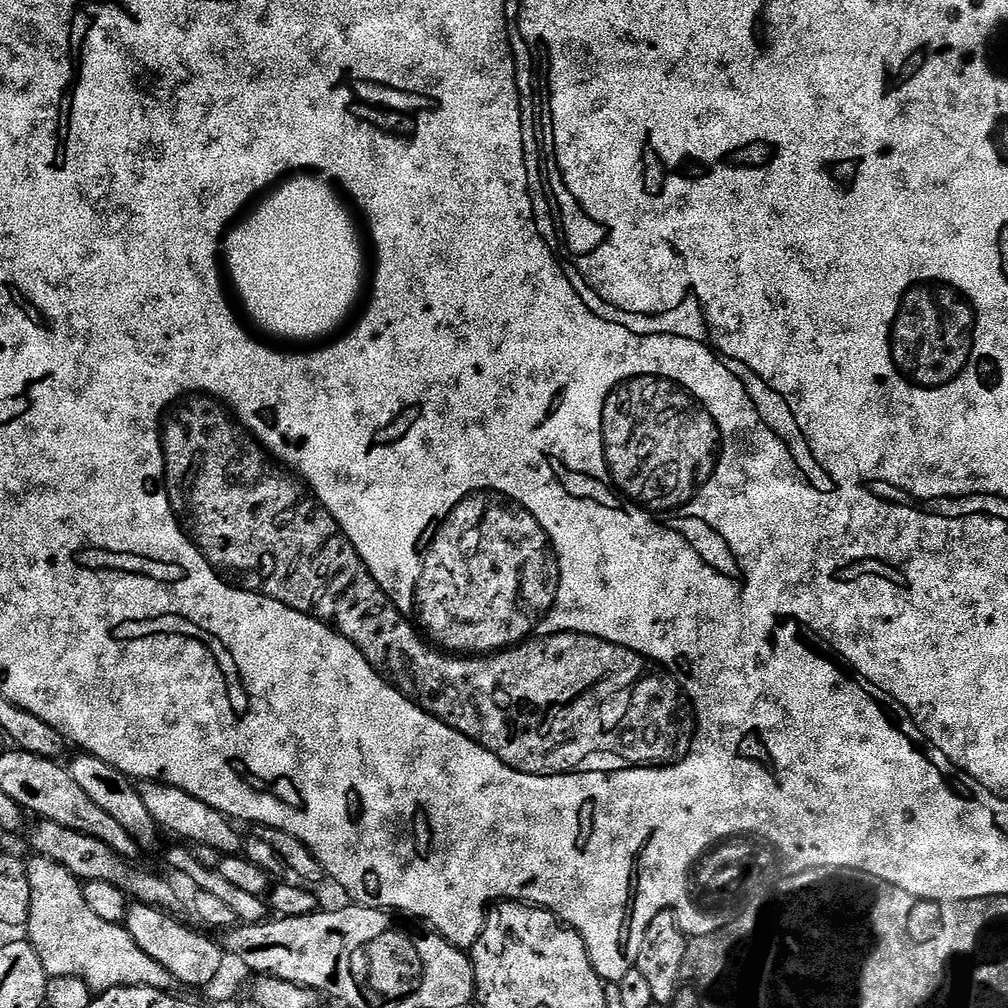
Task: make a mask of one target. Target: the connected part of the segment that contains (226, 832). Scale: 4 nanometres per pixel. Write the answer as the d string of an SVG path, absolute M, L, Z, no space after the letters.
M155 780L143 781L139 790L142 802L146 810L150 810L150 818L154 818L157 829L164 831L165 828L170 835L181 836L184 839L181 841L192 846L210 846L210 850L218 850L224 856L235 856L241 851L242 836L236 833L237 825L218 810L206 806L206 802L186 794L186 790L178 790L169 784L157 784Z

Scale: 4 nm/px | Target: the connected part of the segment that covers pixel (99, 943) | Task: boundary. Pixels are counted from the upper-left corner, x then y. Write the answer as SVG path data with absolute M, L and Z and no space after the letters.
M33 855L31 859L27 861L30 918L26 936L38 958L42 958L42 966L49 977L82 978L82 982L86 982L96 994L108 992L111 988L153 988L172 992L177 987L170 970L154 962L154 958L134 942L124 924L106 922L86 906L81 881L70 874L66 866L45 856Z

